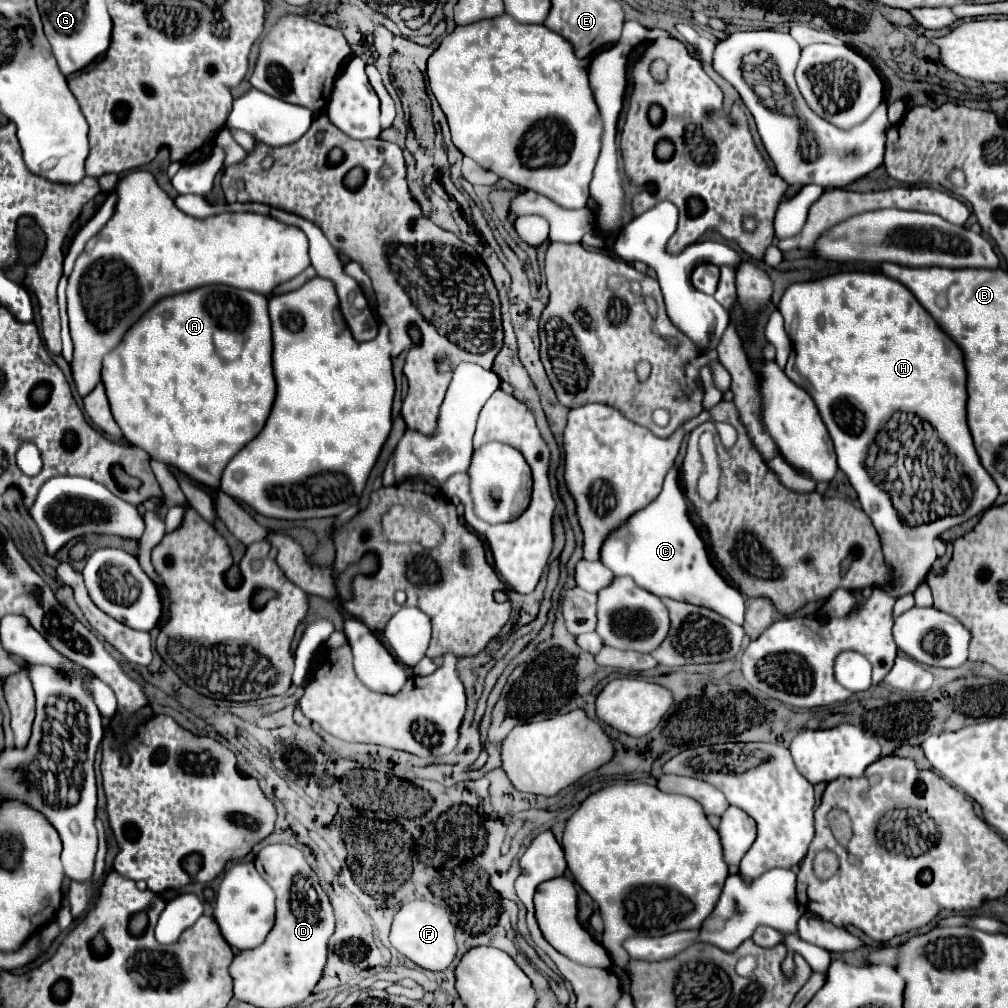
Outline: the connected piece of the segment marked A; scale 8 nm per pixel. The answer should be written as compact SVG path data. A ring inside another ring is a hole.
M201 286L201 288L189 290L189 292L175 294L171 298L165 296L157 304L153 304L129 328L129 332L123 336L119 346L113 348L103 358L101 380L103 380L103 386L107 388L107 398L109 398L115 422L119 424L127 442L145 450L151 458L179 468L181 472L185 472L195 482L219 490L221 474L223 474L227 462L249 440L253 440L261 432L261 428L265 426L265 420L269 416L273 398L275 398L275 378L273 378L273 370L271 370L271 324L269 324L269 314L267 314L267 296L257 294L257 292L249 292L249 290L237 290L237 288L231 288L231 286Z

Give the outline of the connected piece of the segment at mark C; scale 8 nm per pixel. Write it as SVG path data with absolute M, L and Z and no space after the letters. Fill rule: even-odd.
M677 468L669 470L663 492L647 508L635 512L623 528L615 528L615 532L607 536L599 560L615 576L631 576L635 584L655 596L705 606L735 624L743 624L745 600L741 592L729 586L711 566L705 544L689 520L687 500L679 484Z

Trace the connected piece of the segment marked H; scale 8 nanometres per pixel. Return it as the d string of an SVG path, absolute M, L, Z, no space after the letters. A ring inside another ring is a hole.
M839 272L839 274L825 276L825 278L811 280L811 282L795 282L785 290L785 294L779 302L779 312L785 318L785 332L787 332L789 340L793 342L793 356L789 356L789 360L787 360L785 374L789 376L789 380L793 380L805 392L809 392L811 398L815 400L815 406L817 406L817 410L819 410L819 414L821 414L821 418L823 418L823 422L833 438L839 468L847 474L847 478L849 478L849 472L869 472L871 484L883 484L883 510L869 512L869 504L867 504L865 512L873 520L873 526L881 536L885 564L891 568L891 574L893 574L893 580L891 580L893 586L889 586L889 590L887 590L889 596L899 598L903 594L911 594L925 580L933 562L937 560L933 540L939 538L945 530L949 530L957 524L963 524L969 518L981 514L983 510L993 506L995 498L999 496L997 484L991 480L991 476L987 474L987 470L979 462L979 456L975 452L975 446L973 446L973 440L971 440L971 434L967 428L967 418L965 418L965 402L967 402L965 376L967 374L965 374L965 366L963 366L963 354L961 354L959 346L945 332L941 332L937 322L929 316L929 312L915 300L915 296L901 282L887 278L885 274L877 274L877 272ZM883 434L889 436L889 444L883 444ZM883 450L887 450L887 452L893 450L893 458L883 458L885 456Z

